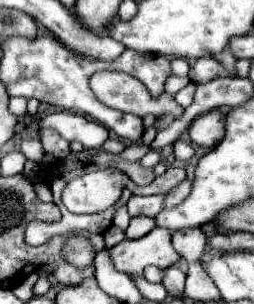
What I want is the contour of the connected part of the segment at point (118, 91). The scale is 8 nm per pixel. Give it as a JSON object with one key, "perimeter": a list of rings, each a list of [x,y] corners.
{"perimeter":[[[98,71],[90,79],[90,87],[108,107],[138,117],[180,117],[184,111],[172,95],[164,93],[154,99],[138,79],[122,71]]]}

